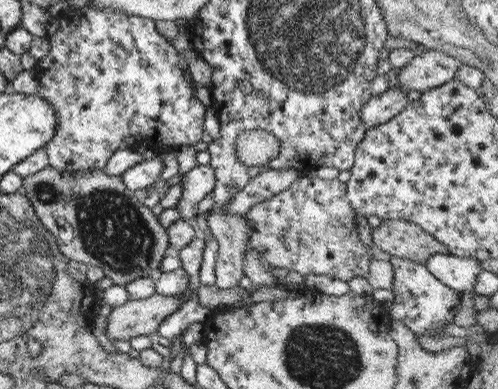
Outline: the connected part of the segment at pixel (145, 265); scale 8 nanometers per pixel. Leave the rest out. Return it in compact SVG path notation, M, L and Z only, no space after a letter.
M47 166L21 181L21 192L31 203L39 222L55 238L57 250L69 260L101 268L105 278L109 278L113 285L124 286L131 280L153 276L157 273L162 258L169 253L165 227L159 223L157 216L151 213L150 208L137 201L133 191L123 186L121 176L107 176L102 169L59 172Z

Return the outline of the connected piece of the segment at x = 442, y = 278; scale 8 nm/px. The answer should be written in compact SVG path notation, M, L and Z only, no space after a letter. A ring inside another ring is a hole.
M433 254L424 265L439 282L459 293L469 292L482 271L477 259L449 254Z

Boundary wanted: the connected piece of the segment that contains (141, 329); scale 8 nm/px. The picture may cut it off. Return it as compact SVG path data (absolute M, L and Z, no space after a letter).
M153 293L143 300L128 300L112 308L105 320L103 332L109 340L130 340L134 336L155 337L163 318L181 306L180 295Z

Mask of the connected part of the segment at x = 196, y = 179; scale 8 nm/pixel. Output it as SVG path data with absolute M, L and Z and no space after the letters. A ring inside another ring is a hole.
M207 165L191 168L180 180L181 198L173 206L179 213L179 218L187 220L195 216L195 205L209 194L214 186L213 170Z

